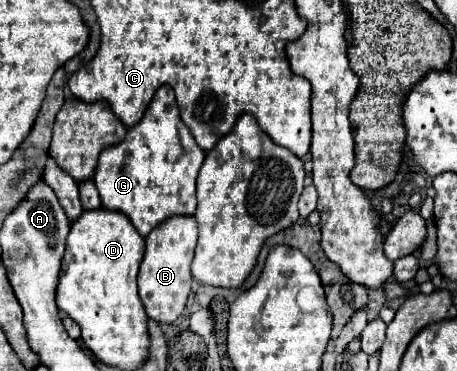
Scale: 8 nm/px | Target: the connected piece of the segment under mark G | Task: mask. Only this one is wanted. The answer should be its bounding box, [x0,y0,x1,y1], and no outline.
[93,86,205,236]

